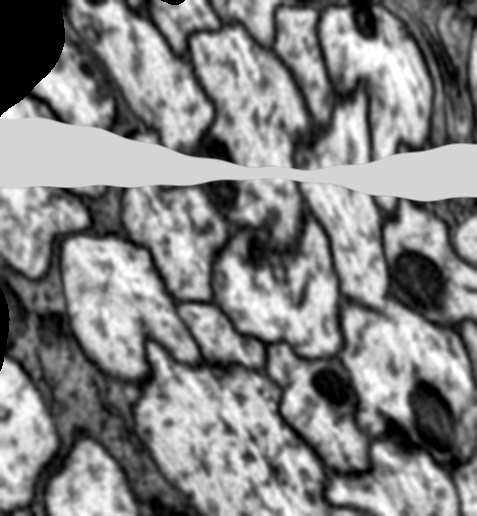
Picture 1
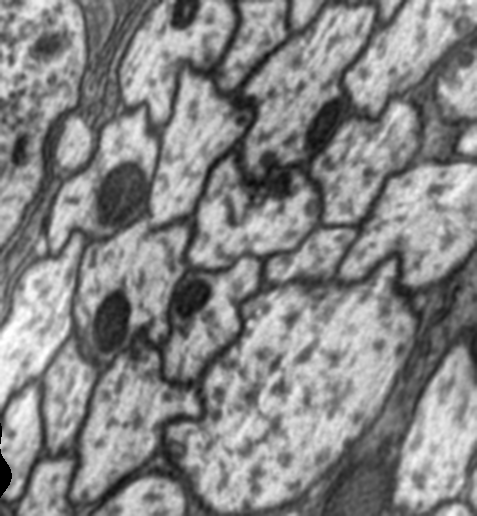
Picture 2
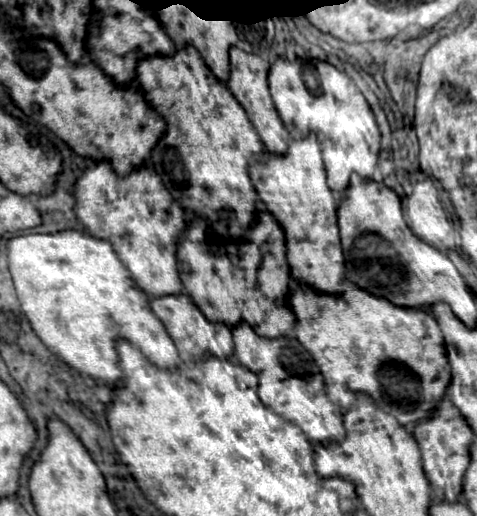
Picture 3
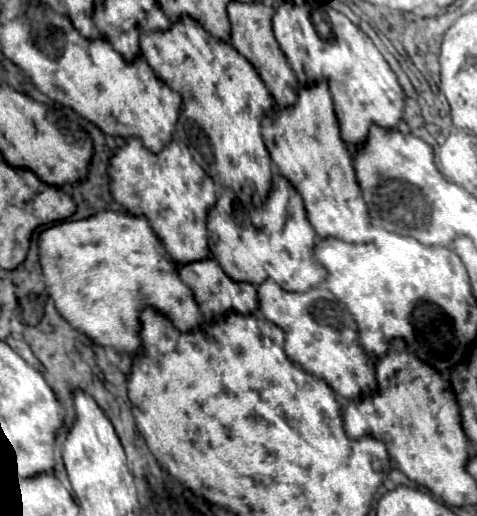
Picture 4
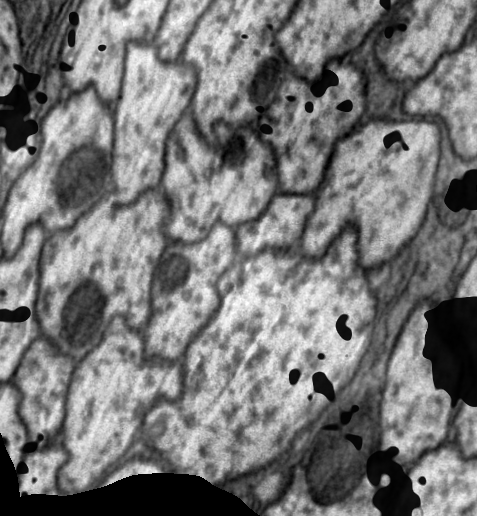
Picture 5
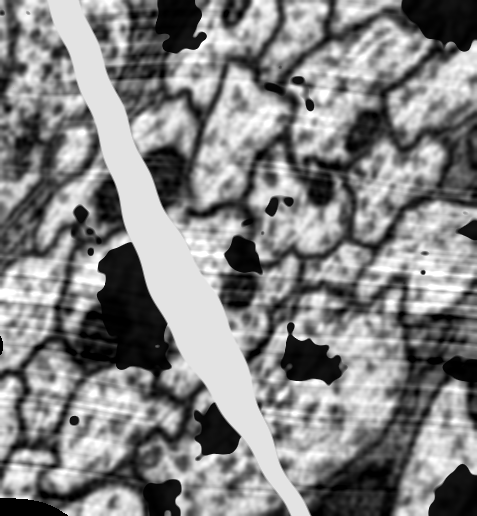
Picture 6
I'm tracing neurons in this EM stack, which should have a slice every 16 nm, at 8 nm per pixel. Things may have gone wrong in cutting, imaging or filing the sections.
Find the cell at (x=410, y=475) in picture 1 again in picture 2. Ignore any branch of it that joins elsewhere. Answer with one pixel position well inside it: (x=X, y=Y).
(x=129, y=402)

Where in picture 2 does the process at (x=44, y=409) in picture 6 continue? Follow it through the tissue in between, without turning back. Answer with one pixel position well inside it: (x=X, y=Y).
(x=68, y=383)

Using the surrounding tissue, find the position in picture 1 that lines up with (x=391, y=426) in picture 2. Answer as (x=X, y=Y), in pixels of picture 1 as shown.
(x=149, y=487)

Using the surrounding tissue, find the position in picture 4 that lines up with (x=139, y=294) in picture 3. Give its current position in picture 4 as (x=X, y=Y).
(x=170, y=264)

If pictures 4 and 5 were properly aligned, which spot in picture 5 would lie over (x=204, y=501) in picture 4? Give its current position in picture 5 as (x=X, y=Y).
(x=313, y=423)

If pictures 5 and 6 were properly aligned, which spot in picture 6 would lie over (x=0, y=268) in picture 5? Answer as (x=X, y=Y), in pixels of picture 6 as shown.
(x=28, y=262)

